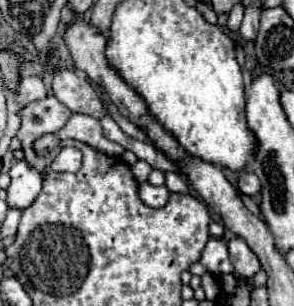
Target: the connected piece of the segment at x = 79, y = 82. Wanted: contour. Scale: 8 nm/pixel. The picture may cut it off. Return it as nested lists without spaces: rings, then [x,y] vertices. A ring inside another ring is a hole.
[[[58,71],[52,79],[52,91],[72,113],[84,113],[96,119],[104,117],[104,105],[86,77],[76,71]]]

